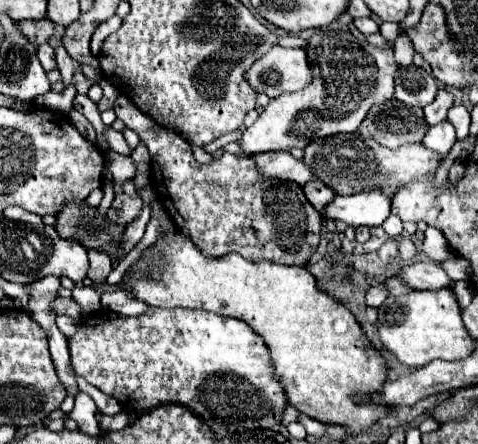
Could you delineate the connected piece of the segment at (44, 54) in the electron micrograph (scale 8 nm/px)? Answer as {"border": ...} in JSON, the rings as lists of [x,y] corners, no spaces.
{"border":[[[41,44],[41,46],[37,48],[37,58],[39,58],[41,66],[43,66],[47,72],[57,68],[57,62],[55,62],[55,50],[53,50],[49,44]]]}

